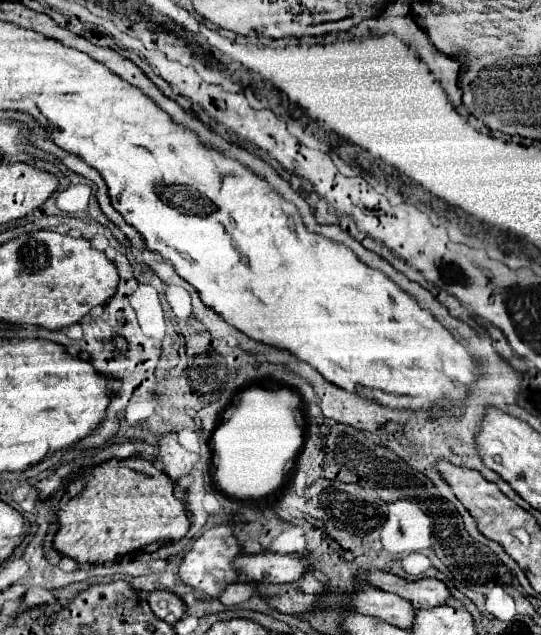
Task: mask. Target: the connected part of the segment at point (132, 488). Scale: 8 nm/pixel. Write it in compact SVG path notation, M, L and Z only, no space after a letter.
M144 458L110 460L92 470L92 474L80 474L70 482L66 494L58 504L58 532L54 538L54 548L68 558L74 558L80 566L86 564L106 564L116 562L120 556L134 552L154 552L168 542L178 542L186 536L190 528L190 518L186 514L184 502L176 498L172 480L158 470L152 462Z

